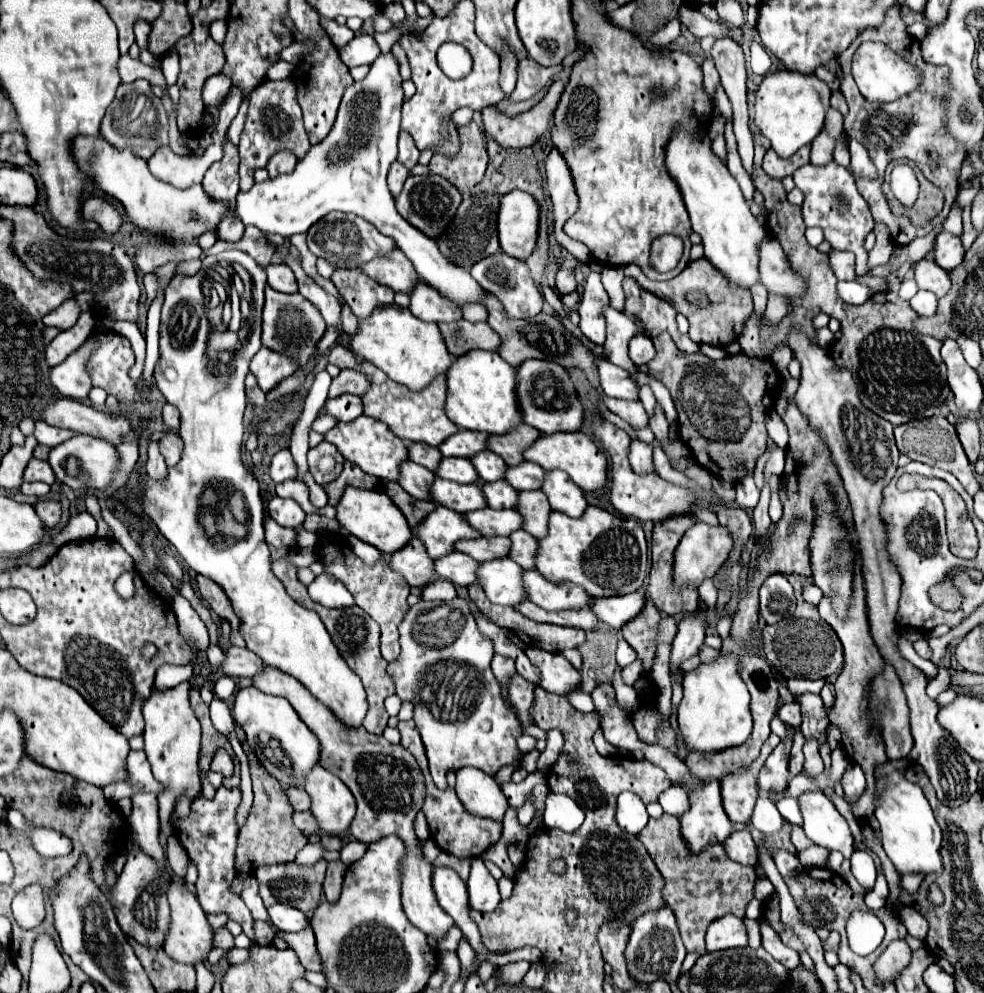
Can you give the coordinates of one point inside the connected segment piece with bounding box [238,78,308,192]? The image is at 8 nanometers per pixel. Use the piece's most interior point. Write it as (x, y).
(274, 122)

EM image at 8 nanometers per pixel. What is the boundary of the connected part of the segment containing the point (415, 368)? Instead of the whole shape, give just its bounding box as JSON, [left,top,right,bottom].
[348,304,454,390]

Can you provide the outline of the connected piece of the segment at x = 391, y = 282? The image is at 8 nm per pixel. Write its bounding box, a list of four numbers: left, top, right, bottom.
[360,248,418,294]

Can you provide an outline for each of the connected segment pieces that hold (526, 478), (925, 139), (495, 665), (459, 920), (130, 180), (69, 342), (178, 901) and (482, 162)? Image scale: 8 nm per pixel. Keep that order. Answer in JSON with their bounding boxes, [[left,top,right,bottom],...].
[[504,462,544,490],[838,6,966,244],[492,654,518,718],[432,866,542,966],[74,136,228,242],[46,312,96,366],[164,882,212,964],[428,122,488,196]]

